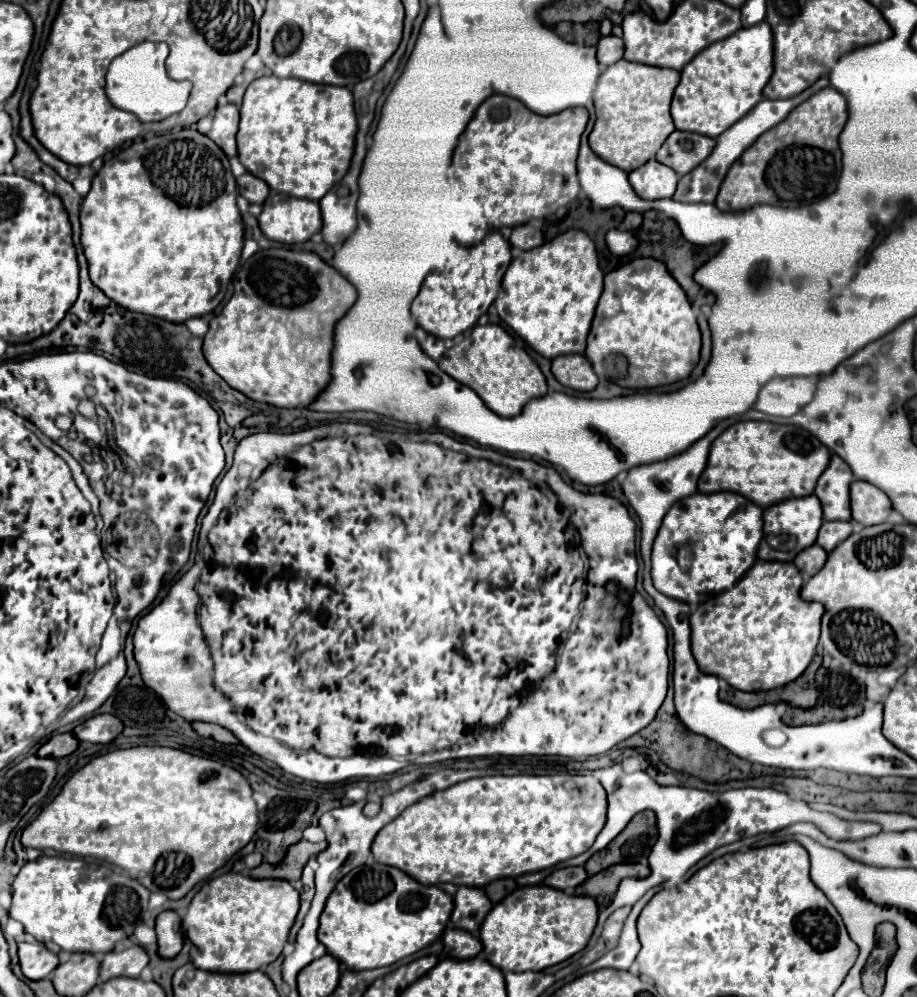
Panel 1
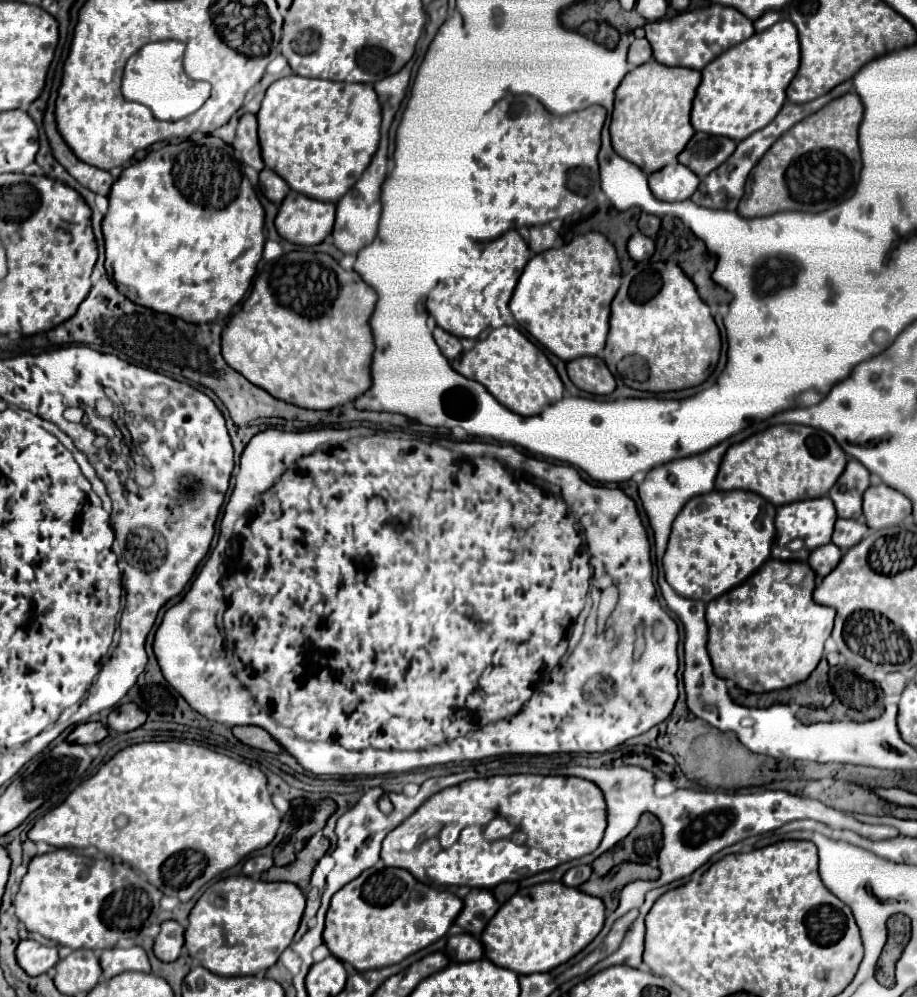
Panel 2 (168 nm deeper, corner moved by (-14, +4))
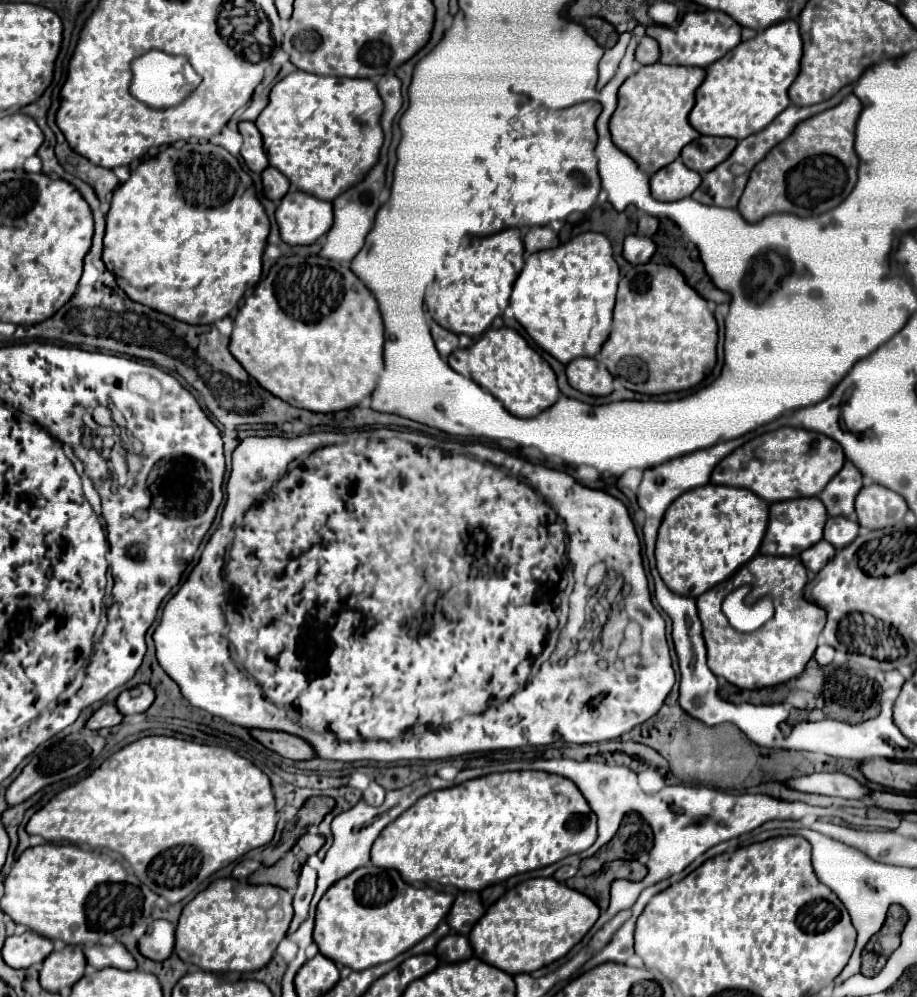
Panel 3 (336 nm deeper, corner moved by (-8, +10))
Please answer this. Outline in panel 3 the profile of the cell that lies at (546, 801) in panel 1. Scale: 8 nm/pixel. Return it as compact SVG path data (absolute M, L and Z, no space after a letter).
M500 772L458 786L428 792L418 798L398 820L390 822L372 846L372 864L394 868L408 884L438 882L460 890L484 890L486 886L504 882L514 874L554 864L570 854L580 854L596 840L596 814L590 810L578 786L558 774L548 772Z

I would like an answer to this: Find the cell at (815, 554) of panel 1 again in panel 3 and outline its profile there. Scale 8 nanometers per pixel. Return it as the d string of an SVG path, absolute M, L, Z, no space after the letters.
M820 540L818 544L814 544L808 550L804 550L800 558L802 558L802 562L804 562L804 566L808 570L818 572L818 570L822 570L834 558L834 554L836 554L836 548L830 542Z

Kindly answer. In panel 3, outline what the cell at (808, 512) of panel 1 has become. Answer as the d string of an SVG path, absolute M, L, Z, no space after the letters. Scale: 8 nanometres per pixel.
M796 498L796 500L784 500L770 504L770 522L768 532L764 536L764 542L760 546L760 554L770 556L800 556L808 546L814 546L822 540L822 530L828 514L820 498Z

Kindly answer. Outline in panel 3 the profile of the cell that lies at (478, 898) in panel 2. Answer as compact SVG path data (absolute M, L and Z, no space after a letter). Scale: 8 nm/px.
M458 892L452 910L448 914L448 924L454 932L468 936L472 932L472 926L482 918L484 906L478 892Z

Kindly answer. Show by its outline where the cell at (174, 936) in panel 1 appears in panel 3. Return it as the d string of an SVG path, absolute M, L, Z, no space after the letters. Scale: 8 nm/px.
M154 920L138 940L138 948L150 960L166 960L174 950L174 926L168 920Z

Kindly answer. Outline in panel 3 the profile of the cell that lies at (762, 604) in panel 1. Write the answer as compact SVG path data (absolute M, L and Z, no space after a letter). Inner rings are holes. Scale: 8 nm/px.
M757 554L752 562L748 562L748 566L740 568L732 578L696 598L698 616L704 628L702 632L706 632L708 668L738 688L766 688L800 676L806 662L812 658L816 640L826 624L826 610L804 600L806 582L806 568L799 557ZM746 584L754 586L764 596L772 596L776 612L758 630L742 634L730 628L726 616L722 614L722 602L730 592Z

